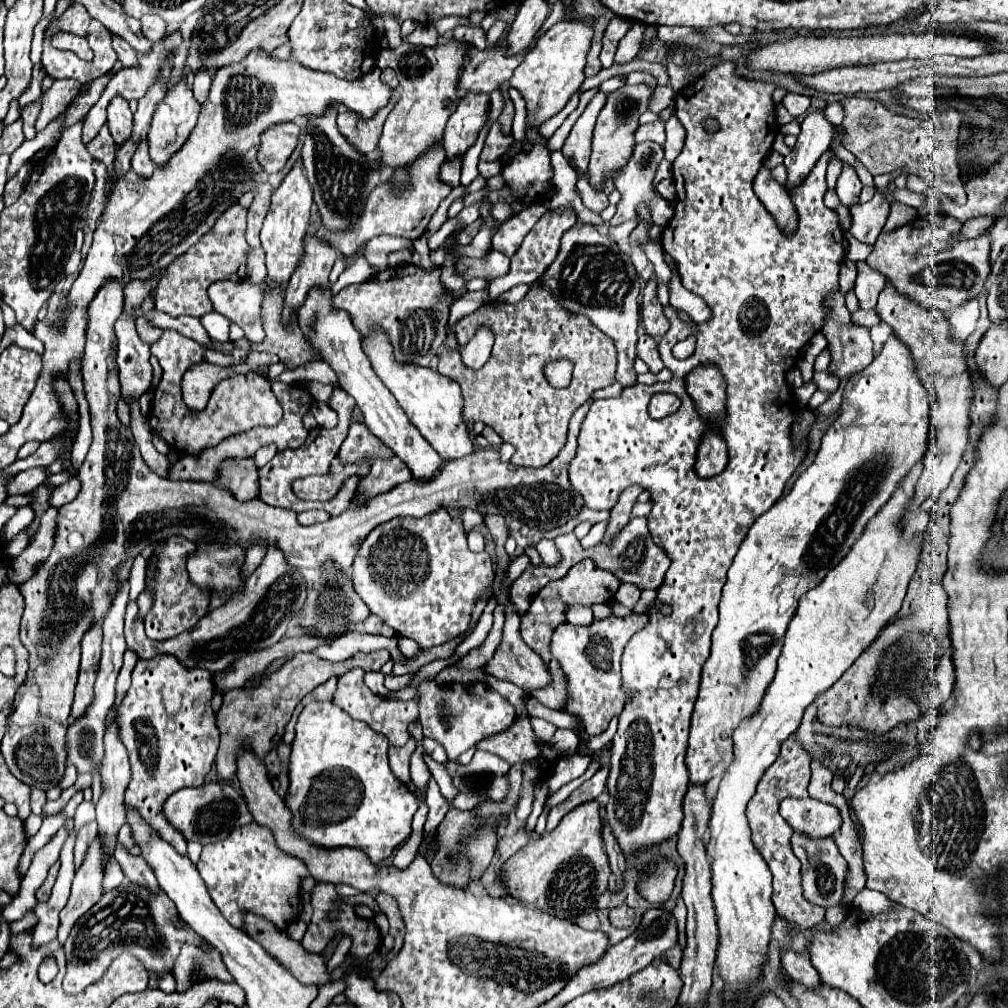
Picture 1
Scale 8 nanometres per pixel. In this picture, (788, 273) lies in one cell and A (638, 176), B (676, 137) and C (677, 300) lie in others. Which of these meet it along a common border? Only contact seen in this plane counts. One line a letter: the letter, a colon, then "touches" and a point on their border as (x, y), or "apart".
A: touches (672, 216)
B: touches (684, 137)
C: touches (695, 293)

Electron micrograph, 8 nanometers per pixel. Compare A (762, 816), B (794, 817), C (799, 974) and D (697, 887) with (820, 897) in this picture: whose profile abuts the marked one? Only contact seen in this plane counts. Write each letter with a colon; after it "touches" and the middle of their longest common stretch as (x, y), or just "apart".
A: touches (801, 876)
B: touches (812, 837)
C: apart
D: apart

